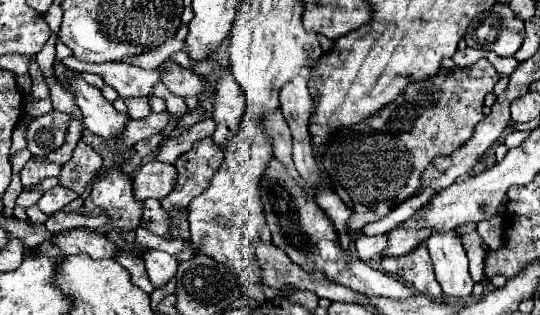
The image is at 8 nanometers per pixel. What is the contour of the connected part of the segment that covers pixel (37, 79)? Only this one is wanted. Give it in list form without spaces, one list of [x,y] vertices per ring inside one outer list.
[[[33,56],[30,59],[28,74],[32,80],[32,87],[30,95],[38,100],[50,97],[50,91],[48,85],[46,84],[42,73],[39,70],[39,66],[36,62],[36,57]]]

